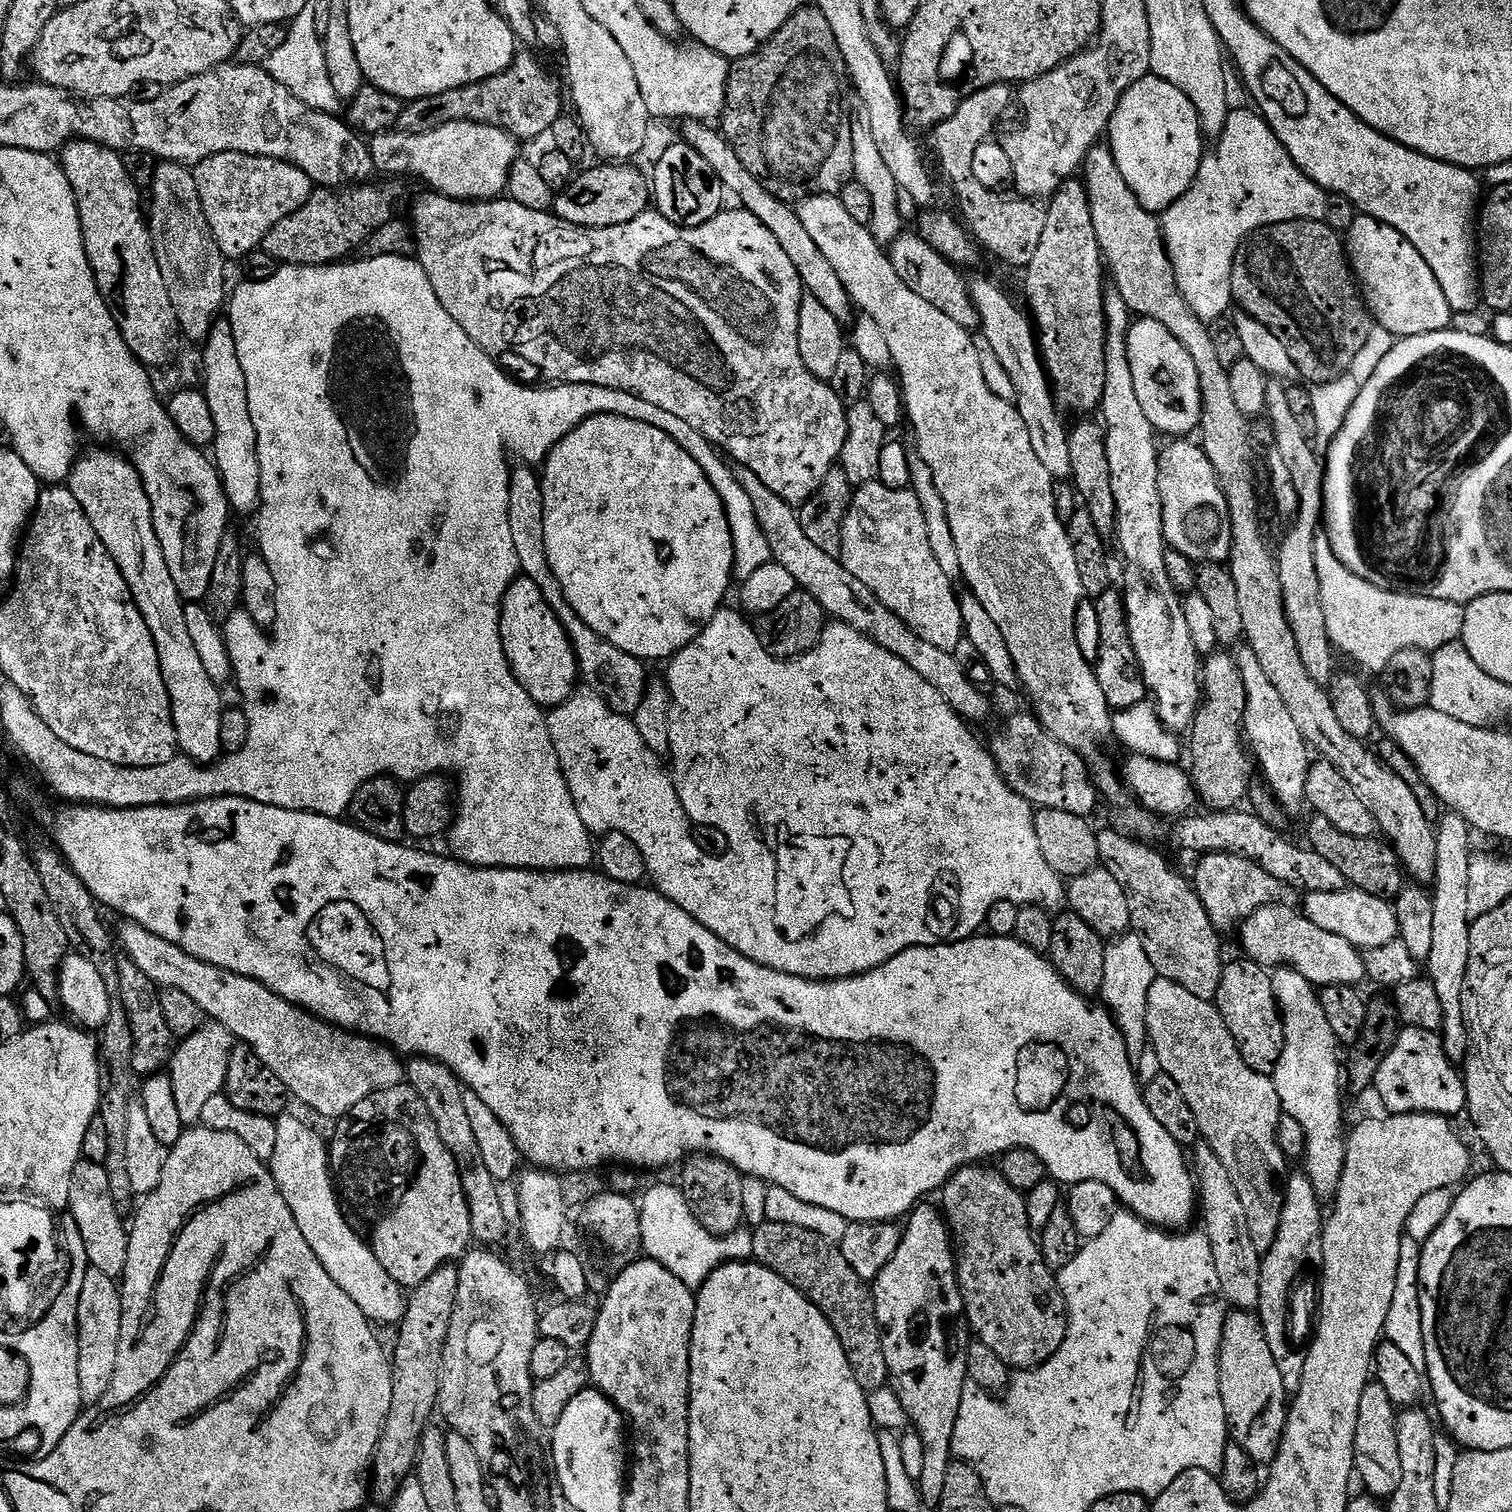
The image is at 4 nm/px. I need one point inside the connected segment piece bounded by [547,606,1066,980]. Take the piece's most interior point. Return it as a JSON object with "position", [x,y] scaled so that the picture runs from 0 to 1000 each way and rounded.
{"position":[576,542]}

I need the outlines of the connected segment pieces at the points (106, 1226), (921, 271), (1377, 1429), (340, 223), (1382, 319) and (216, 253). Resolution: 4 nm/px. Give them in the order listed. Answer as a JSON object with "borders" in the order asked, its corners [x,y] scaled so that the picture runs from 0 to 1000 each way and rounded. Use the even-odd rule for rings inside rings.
{"borders":[[[[54,767],[49,771],[49,776],[46,779],[46,792],[44,801],[52,808],[52,816],[54,816],[54,821],[57,827],[57,832],[62,840],[67,840],[70,845],[79,847],[83,840],[85,831],[85,816],[83,807],[79,805],[80,800],[75,795],[75,790],[73,790],[73,779],[69,771],[63,770]]],[[[597,155],[589,163],[589,169],[591,179],[594,179],[594,184],[604,192],[609,197],[612,197],[615,202],[623,205],[623,208],[626,208],[630,213],[634,213],[634,216],[643,218],[648,214],[648,209],[646,206],[646,203],[643,199],[642,194],[640,194],[640,185],[634,177],[624,170],[620,165],[618,165],[608,155]]],[[[906,914],[903,919],[901,919],[901,927],[898,929],[898,948],[896,951],[896,959],[897,960],[896,976],[902,981],[901,986],[905,989],[911,991],[919,991],[925,982],[927,981],[927,966],[925,962],[925,943],[923,937],[925,931],[919,926],[919,923],[911,914]]],[[[235,120],[232,123],[222,124],[210,124],[205,128],[205,131],[194,142],[189,142],[179,155],[176,155],[173,165],[183,171],[185,176],[214,176],[221,175],[232,170],[235,164],[240,165],[243,161],[245,155],[250,152],[250,149],[255,149],[261,144],[259,140],[262,138],[262,132],[265,127],[259,124],[257,122],[249,122],[249,120]]],[[[897,142],[896,149],[890,154],[890,166],[908,212],[922,223],[946,222],[960,215],[960,203],[956,200],[956,194],[954,194],[954,189],[951,189],[951,184],[948,184],[948,179],[943,176],[943,171],[922,149]]],[[[104,108],[99,125],[99,153],[104,179],[107,179],[107,187],[110,187],[110,194],[112,194],[112,202],[115,202],[121,224],[134,226],[149,204],[149,171],[142,160],[127,115],[128,112],[120,108]]]]}

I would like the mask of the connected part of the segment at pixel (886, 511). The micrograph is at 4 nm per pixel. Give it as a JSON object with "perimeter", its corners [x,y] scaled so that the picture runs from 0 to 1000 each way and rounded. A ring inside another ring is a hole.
{"perimeter":[[[581,319],[568,321],[557,348],[554,370],[607,422],[620,427],[620,430],[632,432],[634,425],[638,423],[635,394],[615,364],[612,342],[605,325],[589,324]]]}

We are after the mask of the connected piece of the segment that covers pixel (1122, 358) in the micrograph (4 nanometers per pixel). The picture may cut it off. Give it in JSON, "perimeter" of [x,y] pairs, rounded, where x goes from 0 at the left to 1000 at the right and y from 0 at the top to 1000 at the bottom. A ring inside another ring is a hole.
{"perimeter":[[[735,189],[730,194],[730,210],[731,210],[731,258],[729,258],[727,274],[730,274],[730,292],[731,303],[734,303],[734,316],[737,321],[738,333],[738,351],[737,358],[741,362],[743,370],[746,372],[742,394],[745,403],[746,415],[751,437],[754,438],[757,456],[763,460],[767,474],[773,482],[777,484],[785,483],[791,476],[795,464],[795,435],[788,425],[788,420],[782,409],[782,397],[774,385],[771,379],[770,366],[771,358],[769,345],[769,327],[766,324],[766,286],[761,276],[755,272],[755,266],[750,259],[750,245],[746,235],[746,224],[749,219],[750,208],[742,200],[742,194]]]}

